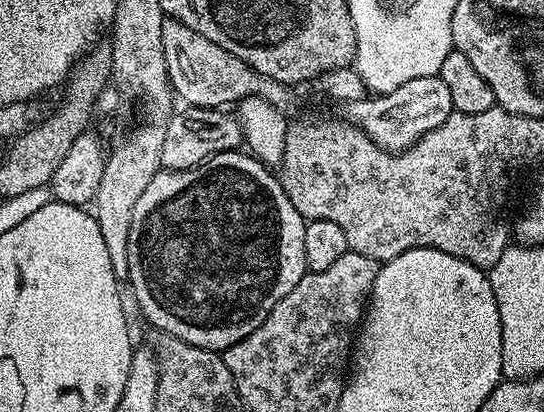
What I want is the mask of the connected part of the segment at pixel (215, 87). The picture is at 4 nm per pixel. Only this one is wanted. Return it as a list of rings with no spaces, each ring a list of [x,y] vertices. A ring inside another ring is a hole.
[[[163,18],[161,41],[171,90],[187,106],[220,109],[237,104],[249,96],[258,96],[286,115],[296,105],[295,90],[289,84],[256,73],[246,62],[240,61],[214,41],[208,41],[198,30],[184,25],[178,19]]]

